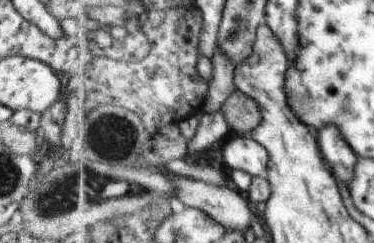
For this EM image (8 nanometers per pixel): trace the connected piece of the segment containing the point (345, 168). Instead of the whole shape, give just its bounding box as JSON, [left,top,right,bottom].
[318,125,357,184]

